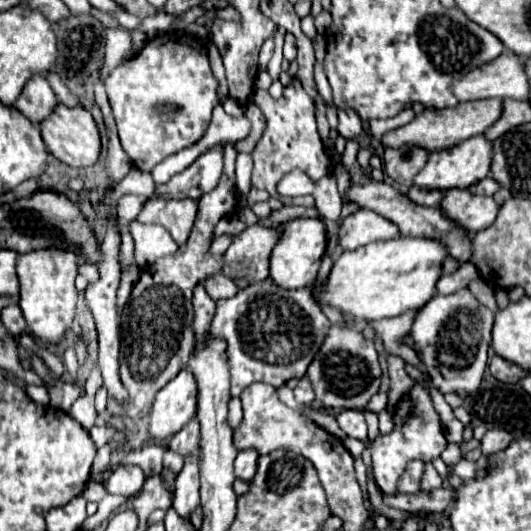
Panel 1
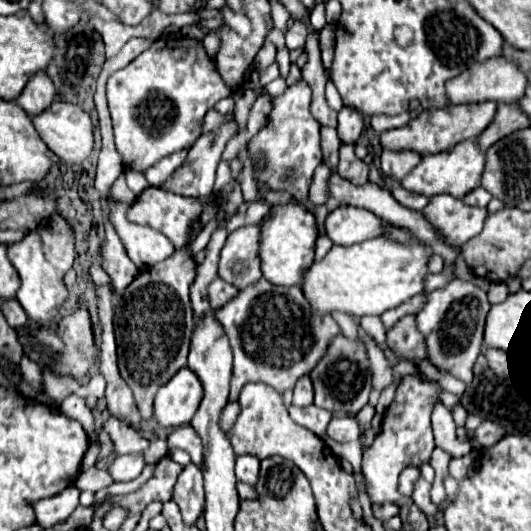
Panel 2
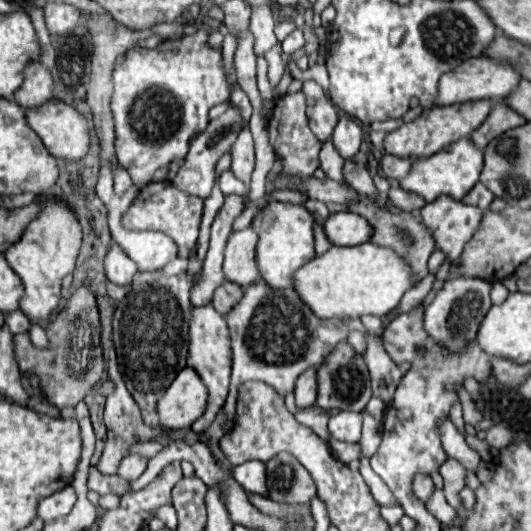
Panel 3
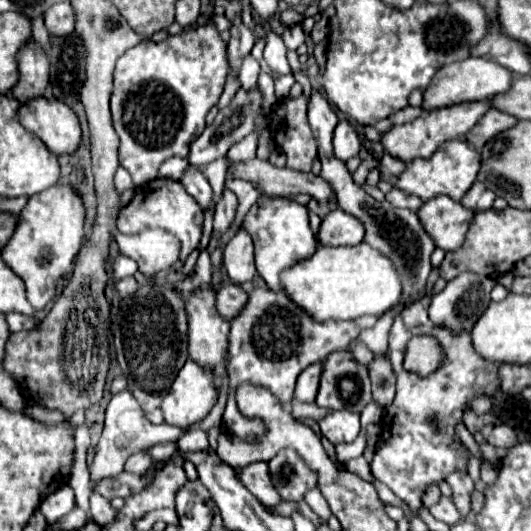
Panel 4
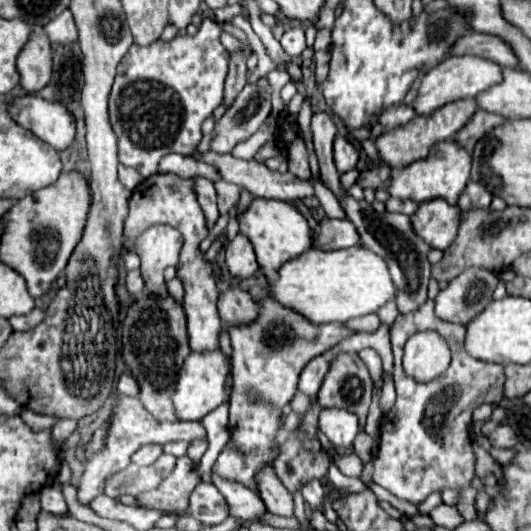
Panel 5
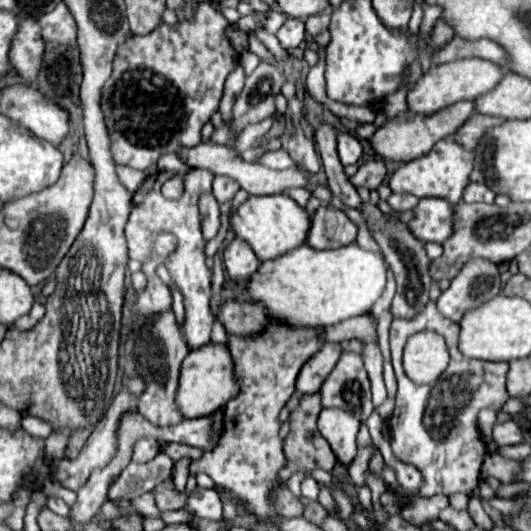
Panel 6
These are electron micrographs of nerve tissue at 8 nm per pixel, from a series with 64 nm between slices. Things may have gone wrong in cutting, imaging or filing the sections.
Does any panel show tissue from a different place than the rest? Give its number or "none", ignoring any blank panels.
none

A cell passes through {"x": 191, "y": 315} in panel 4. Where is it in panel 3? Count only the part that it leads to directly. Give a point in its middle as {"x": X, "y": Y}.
{"x": 210, "y": 355}

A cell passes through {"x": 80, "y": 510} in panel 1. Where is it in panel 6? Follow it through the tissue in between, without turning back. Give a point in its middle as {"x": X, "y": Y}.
{"x": 57, "y": 505}

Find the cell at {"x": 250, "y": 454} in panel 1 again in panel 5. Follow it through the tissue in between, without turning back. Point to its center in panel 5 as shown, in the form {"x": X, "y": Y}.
{"x": 278, "y": 501}

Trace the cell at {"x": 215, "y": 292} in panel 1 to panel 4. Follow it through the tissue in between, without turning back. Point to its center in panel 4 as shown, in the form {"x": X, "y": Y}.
{"x": 230, "y": 300}

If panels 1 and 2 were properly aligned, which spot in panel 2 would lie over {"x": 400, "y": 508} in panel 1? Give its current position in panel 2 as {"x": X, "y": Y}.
{"x": 387, "y": 516}

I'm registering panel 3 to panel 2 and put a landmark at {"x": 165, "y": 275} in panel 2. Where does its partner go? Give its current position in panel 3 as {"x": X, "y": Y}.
{"x": 166, "y": 277}

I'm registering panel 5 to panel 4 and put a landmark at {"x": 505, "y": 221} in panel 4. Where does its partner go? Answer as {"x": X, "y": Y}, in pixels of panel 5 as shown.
{"x": 502, "y": 222}

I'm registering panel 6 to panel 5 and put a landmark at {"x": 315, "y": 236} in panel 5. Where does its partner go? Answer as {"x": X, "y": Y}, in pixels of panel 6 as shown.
{"x": 316, "y": 231}

